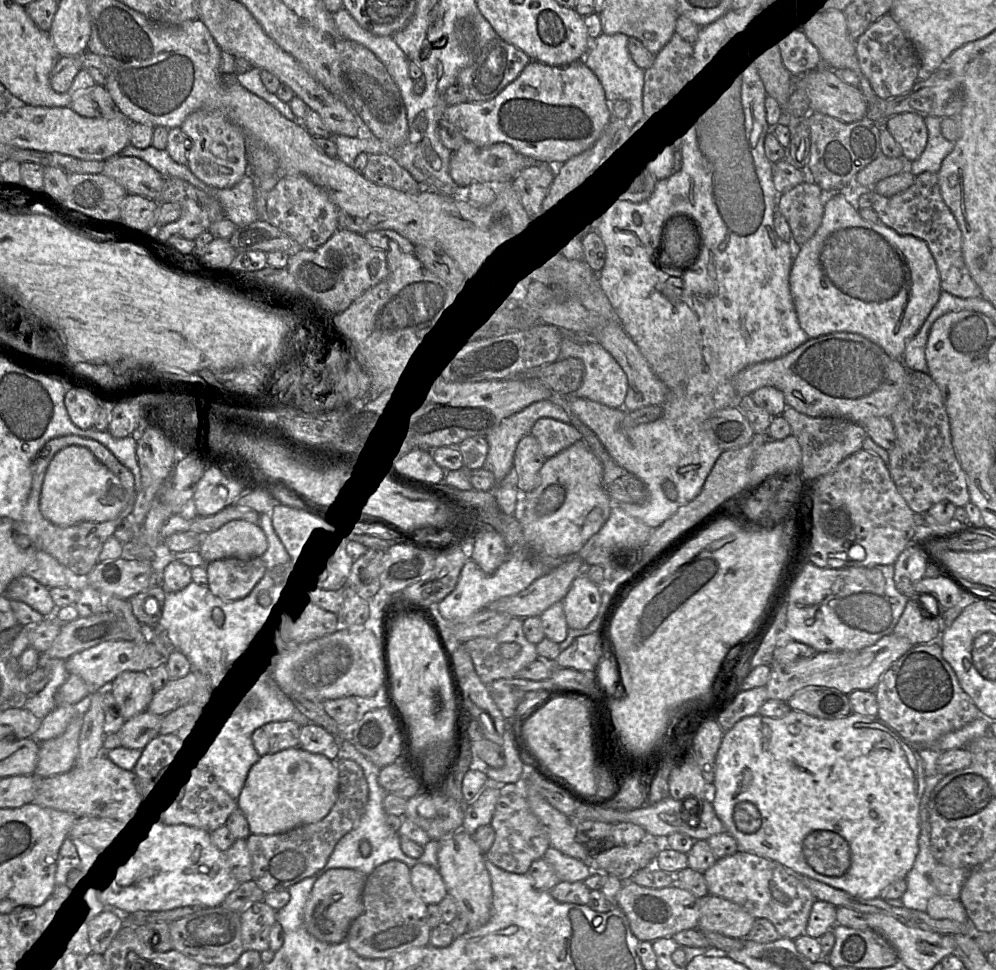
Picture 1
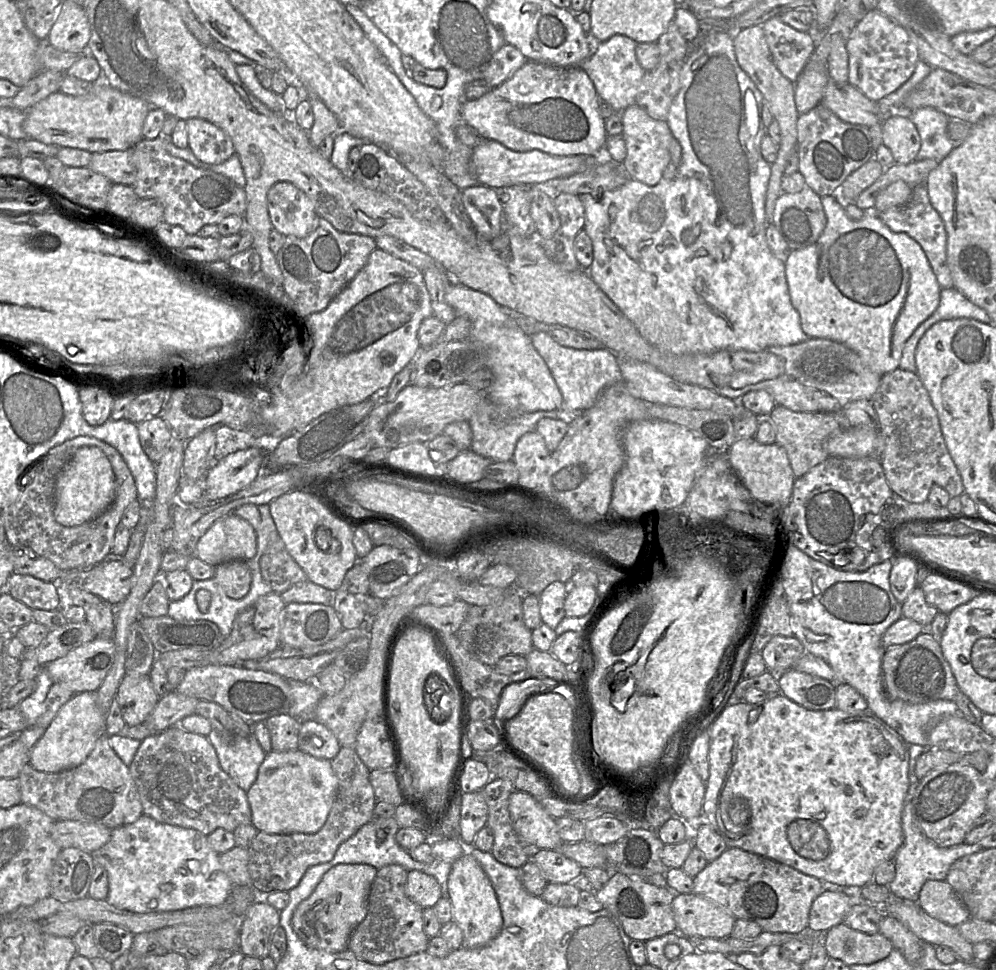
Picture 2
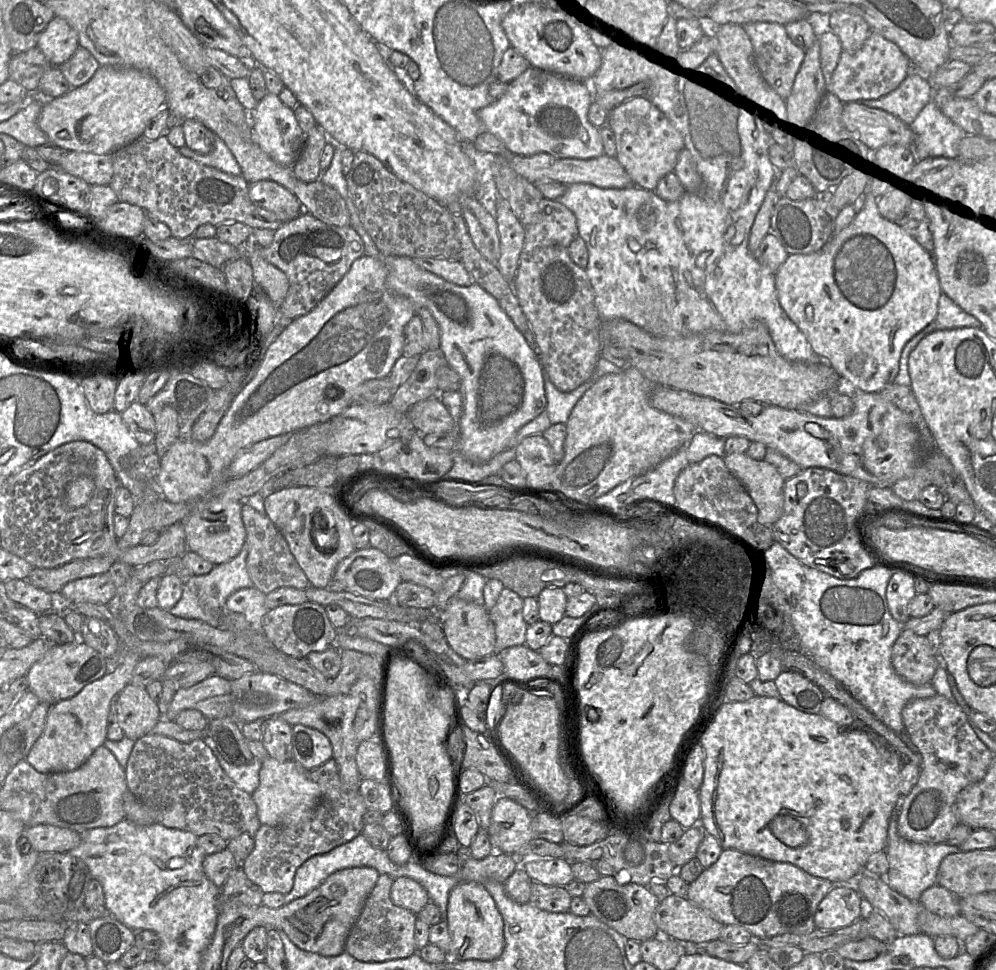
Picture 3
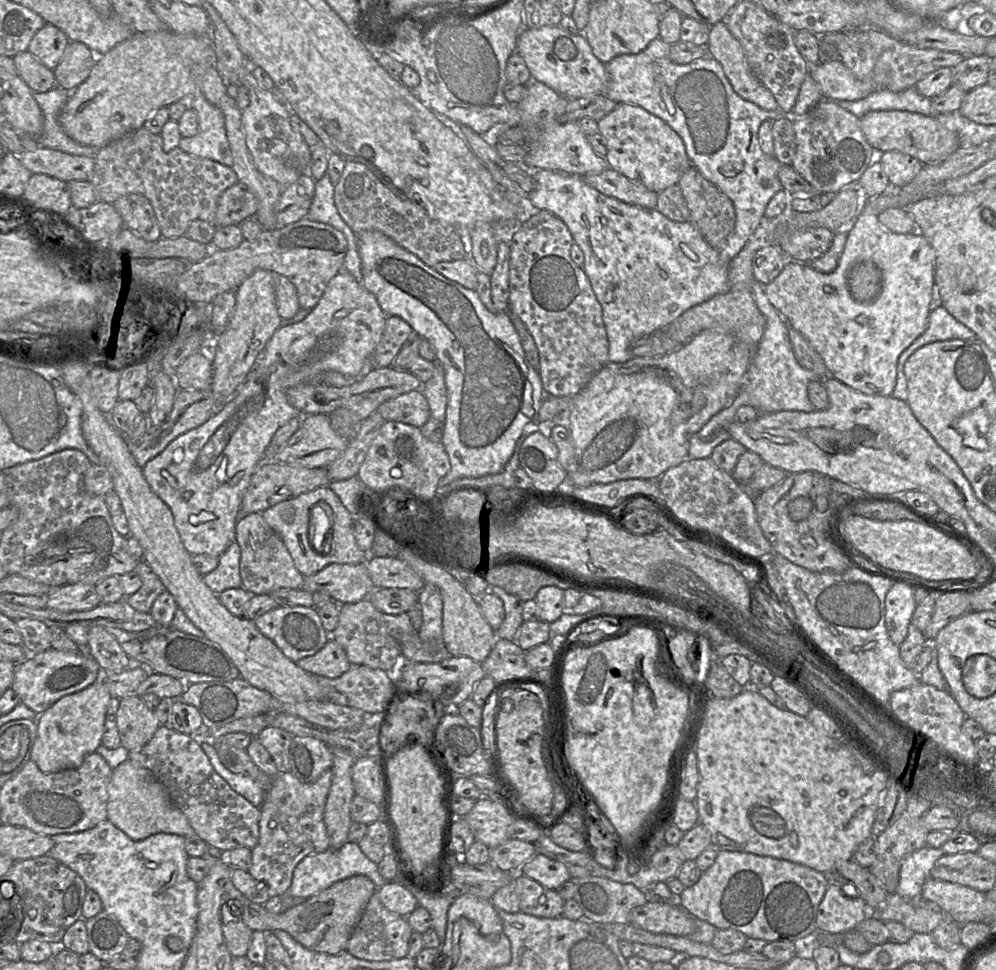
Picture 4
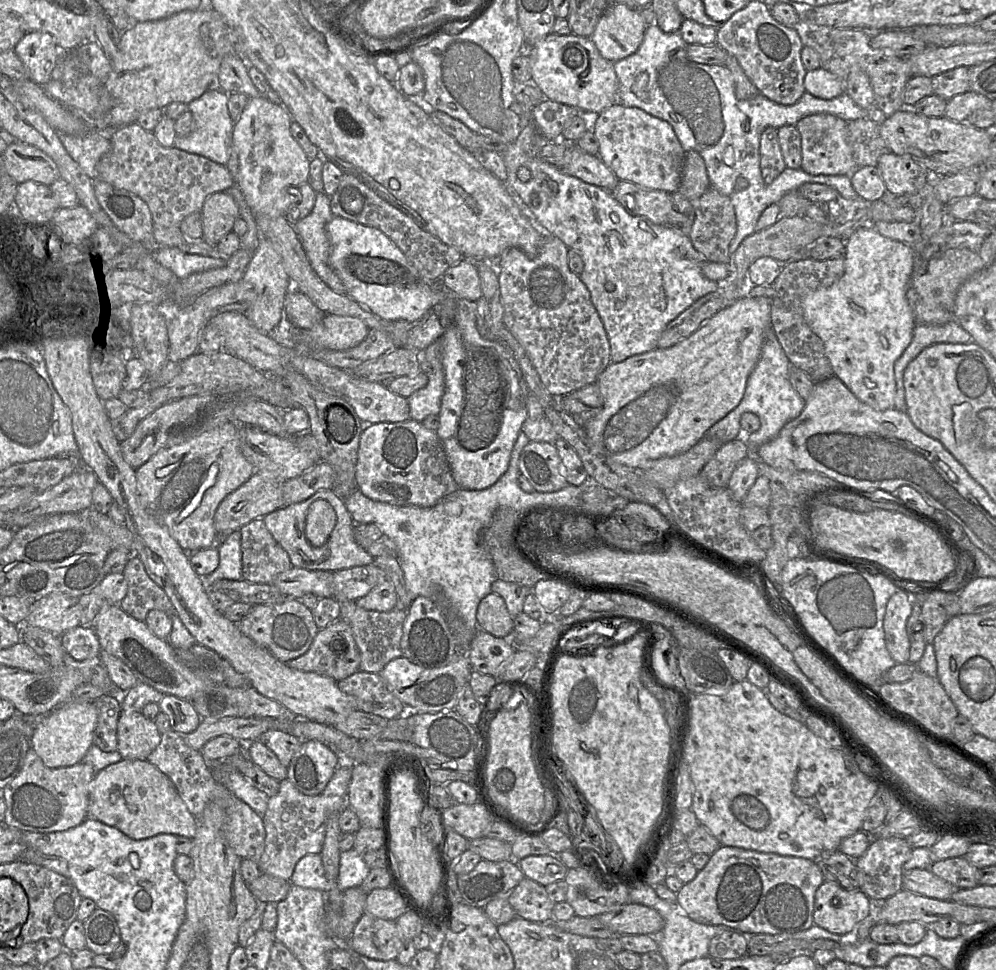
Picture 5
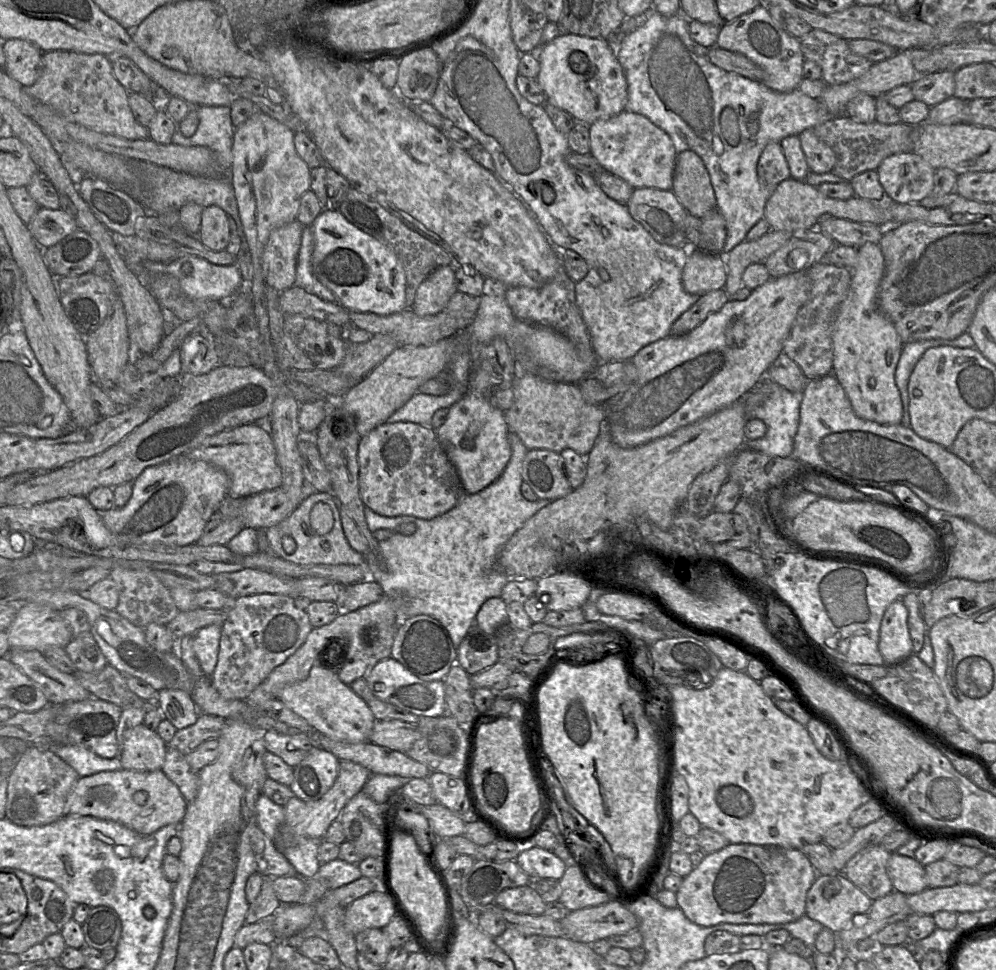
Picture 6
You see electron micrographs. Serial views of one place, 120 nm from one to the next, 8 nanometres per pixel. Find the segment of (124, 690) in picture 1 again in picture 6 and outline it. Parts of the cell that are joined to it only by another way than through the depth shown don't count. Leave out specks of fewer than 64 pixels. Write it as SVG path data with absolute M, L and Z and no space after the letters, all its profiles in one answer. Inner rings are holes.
M144 723L127 731L120 760L122 769L135 771L154 771L162 769L168 744L157 731L149 729Z

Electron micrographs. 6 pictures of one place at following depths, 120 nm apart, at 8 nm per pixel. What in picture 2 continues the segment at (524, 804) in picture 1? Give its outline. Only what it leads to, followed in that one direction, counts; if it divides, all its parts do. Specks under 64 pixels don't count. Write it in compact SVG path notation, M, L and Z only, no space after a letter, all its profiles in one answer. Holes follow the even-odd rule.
M492 777L481 792L488 807L486 826L494 835L491 853L498 862L519 869L539 849L522 842L514 831L509 813L509 798L515 790L509 780Z

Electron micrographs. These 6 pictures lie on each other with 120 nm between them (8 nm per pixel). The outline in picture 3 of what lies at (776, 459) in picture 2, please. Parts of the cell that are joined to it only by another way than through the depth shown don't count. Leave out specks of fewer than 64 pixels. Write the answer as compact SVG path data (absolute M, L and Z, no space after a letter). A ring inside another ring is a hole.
M746 453L725 454L723 459L754 501L760 522L773 527L784 512L785 479L777 468L765 460L753 459Z

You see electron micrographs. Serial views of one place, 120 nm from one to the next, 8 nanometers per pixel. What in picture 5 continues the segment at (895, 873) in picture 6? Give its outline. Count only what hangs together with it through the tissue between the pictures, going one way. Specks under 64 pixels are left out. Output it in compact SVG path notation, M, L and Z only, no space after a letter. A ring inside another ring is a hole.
M929 868L903 870L902 886L905 890L939 900L950 900L952 894L960 889L934 875Z

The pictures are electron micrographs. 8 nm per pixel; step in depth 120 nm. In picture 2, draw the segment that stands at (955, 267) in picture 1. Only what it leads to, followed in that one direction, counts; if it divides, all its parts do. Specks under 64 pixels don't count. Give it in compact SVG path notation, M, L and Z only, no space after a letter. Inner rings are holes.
M920 183L913 187L912 195L905 204L892 207L878 214L891 231L906 233L921 246L941 289L953 288L953 281L946 260L946 230L939 213L930 203L925 183Z

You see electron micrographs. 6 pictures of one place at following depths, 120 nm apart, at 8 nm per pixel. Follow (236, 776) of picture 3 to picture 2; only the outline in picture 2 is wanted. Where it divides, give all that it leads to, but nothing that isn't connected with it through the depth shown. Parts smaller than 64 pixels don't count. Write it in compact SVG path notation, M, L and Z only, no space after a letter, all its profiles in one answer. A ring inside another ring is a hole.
M212 730L207 739L216 752L221 769L238 787L247 792L255 782L258 769L267 754L253 733L247 737L235 736L232 741L225 741Z

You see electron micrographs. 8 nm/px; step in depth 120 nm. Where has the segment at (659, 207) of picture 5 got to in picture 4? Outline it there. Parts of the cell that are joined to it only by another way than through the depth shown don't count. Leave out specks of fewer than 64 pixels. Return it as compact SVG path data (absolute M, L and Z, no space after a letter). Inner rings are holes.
M610 167L599 174L578 176L581 176L586 184L607 196L644 208L656 208L657 192L647 189L637 181L630 180Z

